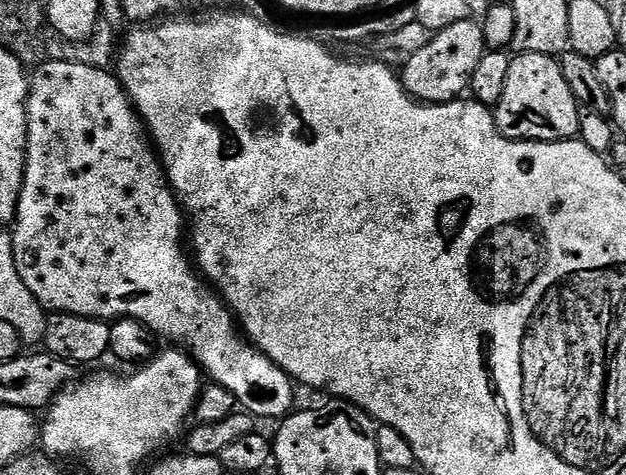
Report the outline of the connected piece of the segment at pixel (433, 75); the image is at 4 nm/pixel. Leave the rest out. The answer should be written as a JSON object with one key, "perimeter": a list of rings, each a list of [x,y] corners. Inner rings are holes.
{"perimeter":[[[470,17],[448,25],[432,36],[429,44],[424,45],[414,55],[404,60],[405,72],[400,72],[402,87],[414,99],[426,104],[452,103],[462,98],[461,94],[469,91],[469,78],[475,73],[475,65],[486,53],[485,38],[481,23]]]}

